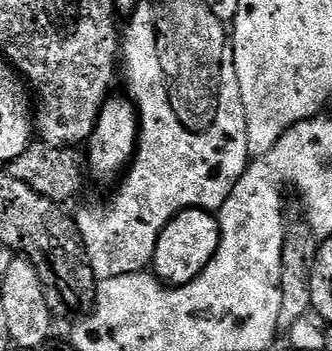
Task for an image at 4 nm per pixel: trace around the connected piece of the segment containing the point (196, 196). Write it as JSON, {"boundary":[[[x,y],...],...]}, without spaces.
{"boundary":[[[138,18],[127,30],[125,27],[120,58],[124,63],[126,88],[130,92],[129,101],[134,103],[134,108],[138,111],[138,148],[134,152],[134,161],[121,179],[122,187],[114,194],[114,203],[106,211],[94,206],[91,210],[82,210],[76,214],[78,231],[82,233],[82,243],[86,246],[90,267],[94,277],[99,280],[143,273],[153,263],[160,232],[164,232],[166,225],[182,210],[221,211],[232,188],[236,188],[240,176],[244,176],[246,167],[252,161],[246,135],[246,109],[238,85],[230,86],[230,94],[221,95],[218,118],[204,133],[197,134],[184,128],[176,112],[172,112],[170,87],[166,85],[164,68],[160,64],[158,31],[152,25],[151,19],[149,22],[146,18]]]}

